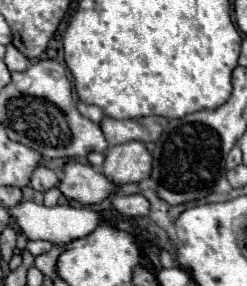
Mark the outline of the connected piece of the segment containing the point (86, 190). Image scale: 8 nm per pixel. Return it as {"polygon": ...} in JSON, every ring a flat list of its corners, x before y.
{"polygon":[[69,162,63,168,63,174,65,176,61,176,61,184,59,184,61,194,85,206,101,204,105,198,111,198,117,190,115,184,111,184,91,164]]}

